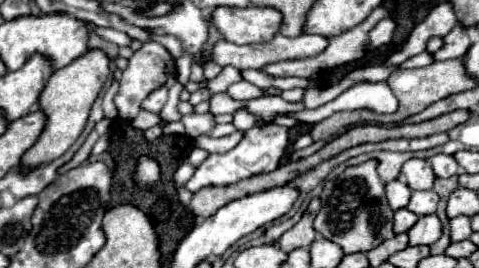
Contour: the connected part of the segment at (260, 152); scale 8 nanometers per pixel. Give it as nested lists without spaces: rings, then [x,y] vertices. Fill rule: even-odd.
[[[265,124],[265,126],[253,126],[245,132],[241,142],[231,148],[225,154],[209,154],[209,158],[195,170],[195,174],[185,184],[187,190],[197,192],[203,186],[229,186],[239,180],[245,180],[255,174],[271,172],[279,166],[279,160],[285,154],[285,148],[289,144],[289,130],[279,124]]]

